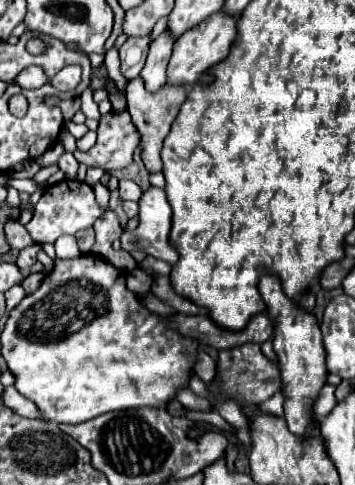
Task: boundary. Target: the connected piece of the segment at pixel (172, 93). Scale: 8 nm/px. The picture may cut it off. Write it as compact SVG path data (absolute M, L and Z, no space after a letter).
M135 78L135 80L129 82L125 98L127 98L127 112L131 114L131 120L133 120L137 132L141 136L141 144L139 144L141 146L141 160L143 160L143 164L145 164L149 174L157 174L163 168L161 166L161 158L159 158L163 140L169 134L169 128L171 128L173 120L177 118L177 114L181 110L181 104L187 98L187 90L183 86L165 86L159 92L151 94L151 92L145 90L143 80Z

